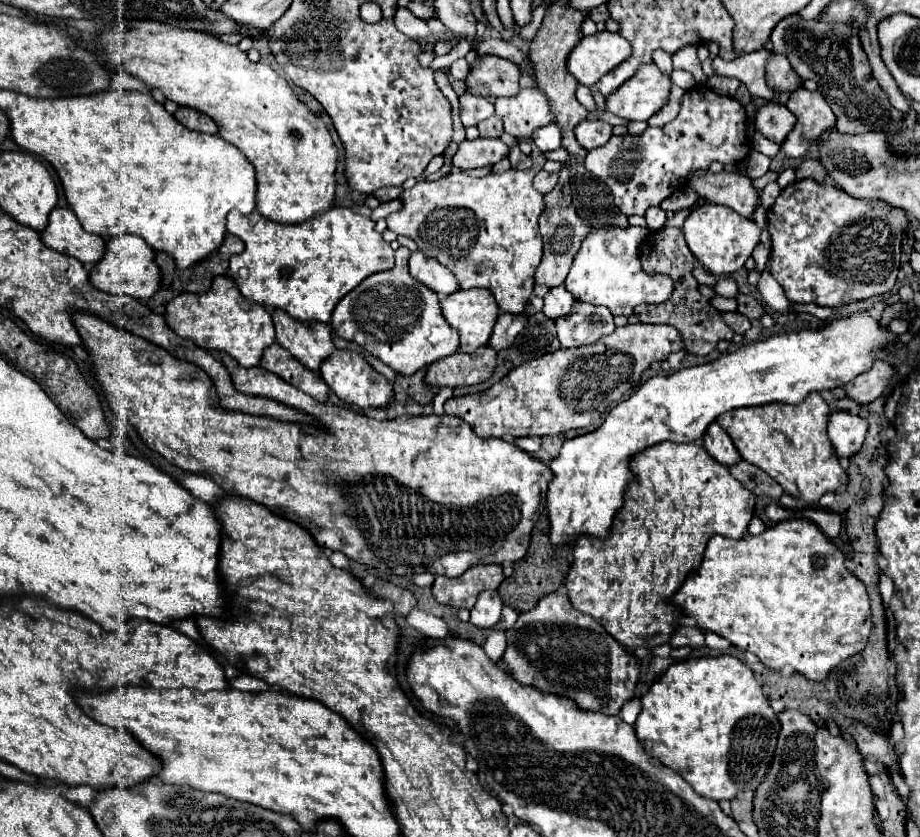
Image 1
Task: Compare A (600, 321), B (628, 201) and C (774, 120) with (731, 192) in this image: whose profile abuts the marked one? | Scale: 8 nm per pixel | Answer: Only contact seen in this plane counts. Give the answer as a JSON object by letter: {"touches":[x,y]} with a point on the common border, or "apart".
{"A":"apart","B":{"touches":[692,171]},"C":"apart"}

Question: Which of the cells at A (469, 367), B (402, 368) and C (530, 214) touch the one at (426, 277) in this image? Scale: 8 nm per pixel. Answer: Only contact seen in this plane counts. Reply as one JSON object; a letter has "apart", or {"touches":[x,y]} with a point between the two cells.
{"A":"apart","B":{"touches":[417,280]},"C":{"touches":[441,265]}}

